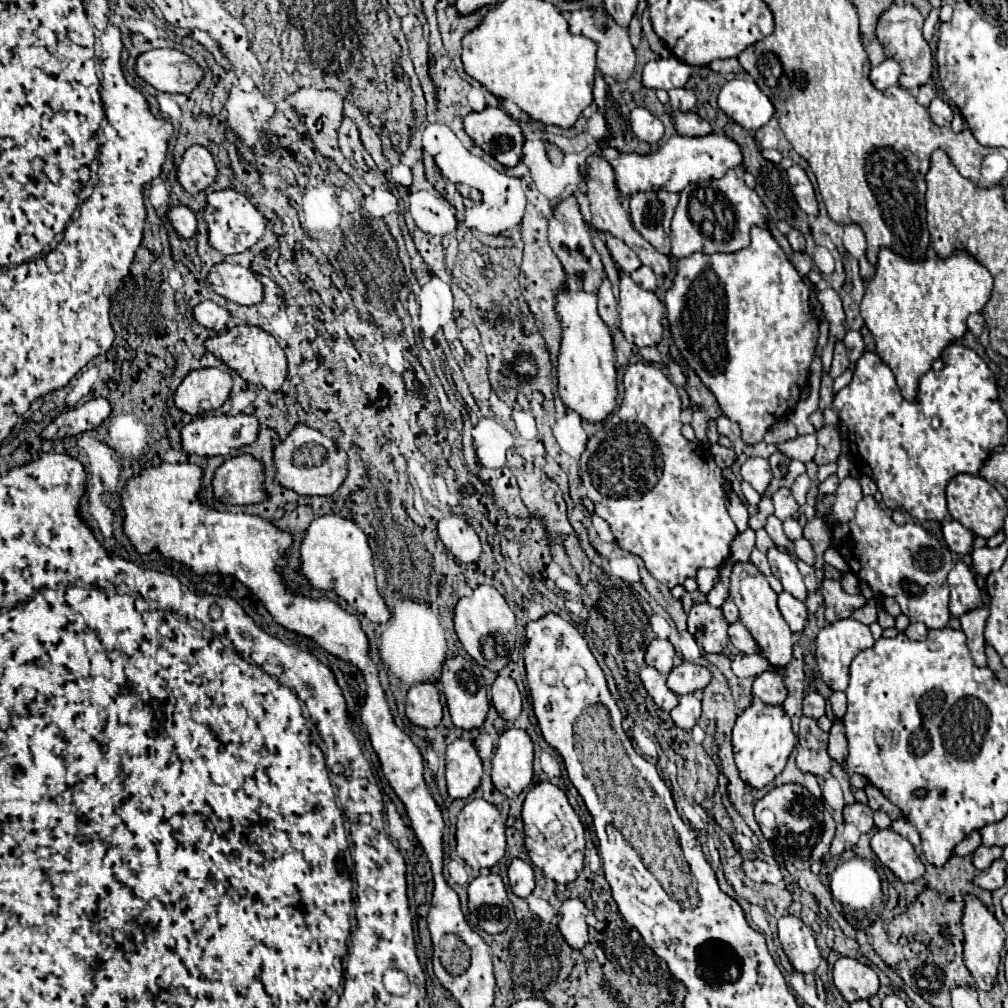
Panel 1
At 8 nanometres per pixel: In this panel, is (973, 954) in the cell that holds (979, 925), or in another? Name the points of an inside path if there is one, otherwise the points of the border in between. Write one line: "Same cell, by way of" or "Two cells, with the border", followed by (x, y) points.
Same cell, by way of (973, 940)

